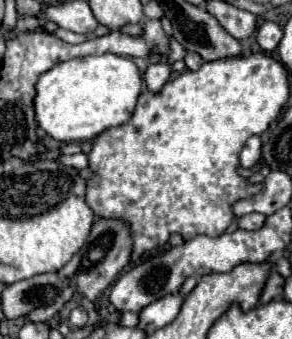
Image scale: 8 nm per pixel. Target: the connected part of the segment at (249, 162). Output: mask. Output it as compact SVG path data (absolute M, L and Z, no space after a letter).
M251 136L251 138L245 142L245 146L243 146L241 154L239 154L241 166L243 166L243 168L251 168L251 166L259 160L259 150L261 150L261 138L259 138L259 136Z

